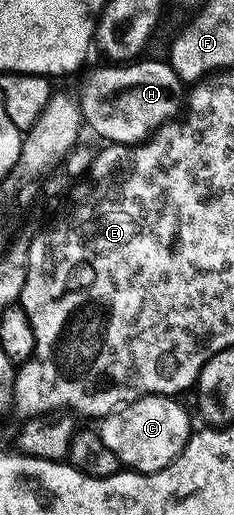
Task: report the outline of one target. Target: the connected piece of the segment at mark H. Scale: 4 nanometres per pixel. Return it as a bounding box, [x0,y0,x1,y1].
[77,60,185,145]

